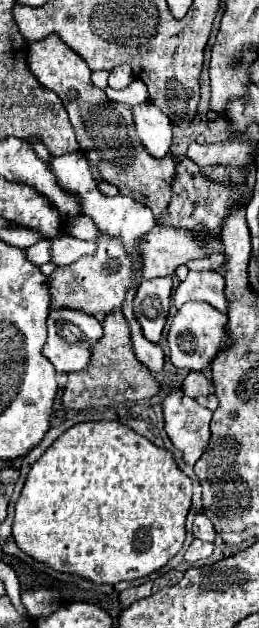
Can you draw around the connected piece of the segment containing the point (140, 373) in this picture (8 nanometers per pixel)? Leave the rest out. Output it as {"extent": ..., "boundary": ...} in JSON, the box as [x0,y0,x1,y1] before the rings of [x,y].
{"extent":[62,311,160,409],"boundary":[[[112,311],[112,315],[104,315],[102,321],[102,339],[92,347],[92,361],[84,371],[68,373],[68,383],[62,395],[64,409],[90,409],[90,407],[112,407],[126,401],[144,401],[152,399],[160,391],[160,381],[144,367],[132,351],[132,341],[128,335],[128,325],[124,321],[122,311]]]}

